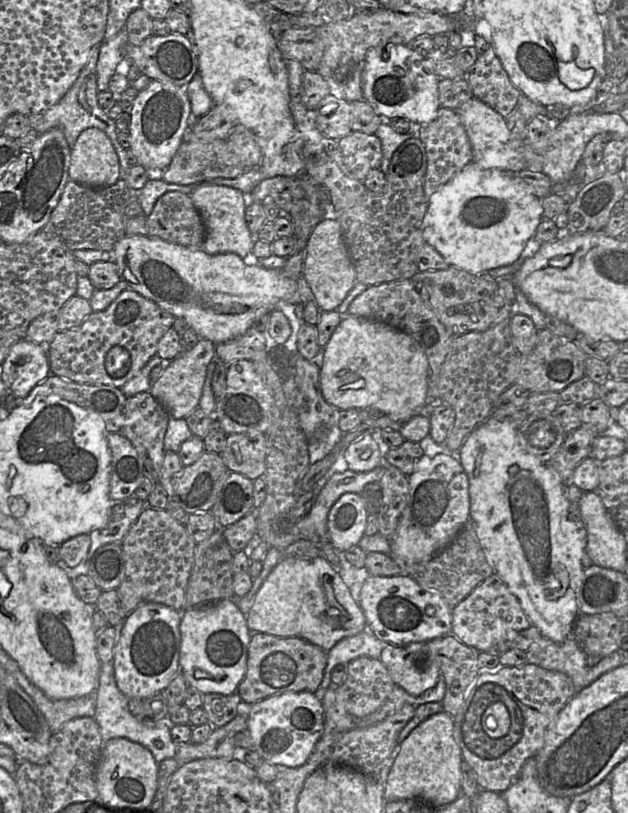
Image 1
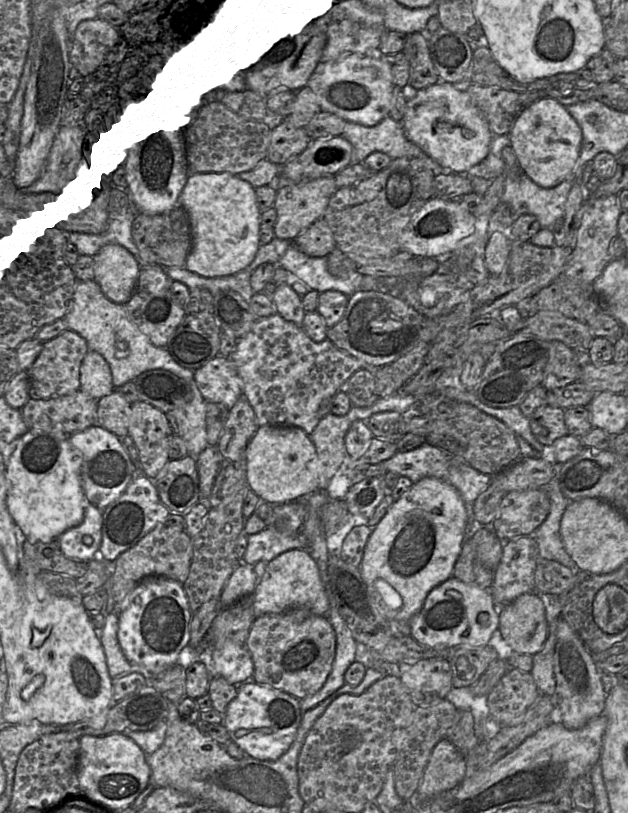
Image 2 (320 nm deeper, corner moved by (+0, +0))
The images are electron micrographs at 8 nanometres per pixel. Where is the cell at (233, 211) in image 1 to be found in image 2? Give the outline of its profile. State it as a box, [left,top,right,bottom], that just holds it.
[179,172,260,277]

